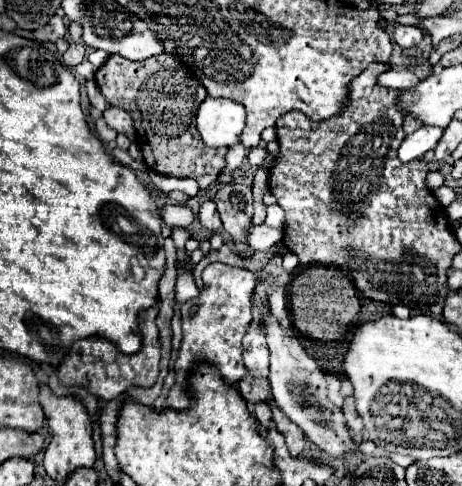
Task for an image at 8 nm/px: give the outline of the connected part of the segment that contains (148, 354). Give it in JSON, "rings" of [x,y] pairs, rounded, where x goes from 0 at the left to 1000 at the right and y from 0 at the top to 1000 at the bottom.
{"rings":[[[344,617],[335,630],[318,634],[314,642],[301,646],[301,679],[310,691],[305,720],[297,728],[266,728],[253,724],[258,716],[245,712],[245,704],[219,695],[219,691],[188,691],[171,695],[158,704],[149,724],[141,728],[132,757],[128,757],[128,778],[141,790],[180,790],[188,794],[206,815],[219,823],[240,823],[266,811],[279,794],[327,794],[340,782],[344,770],[344,687],[335,671],[335,650],[344,642]]]}

